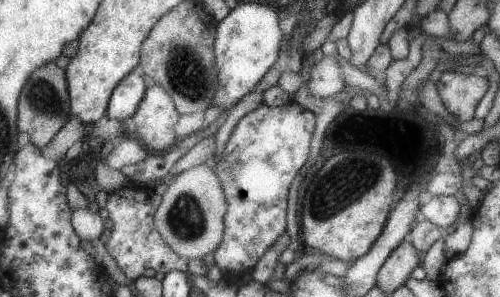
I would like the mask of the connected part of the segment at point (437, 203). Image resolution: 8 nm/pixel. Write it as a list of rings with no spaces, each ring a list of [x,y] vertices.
[[[435,195],[429,202],[419,207],[414,223],[425,220],[425,222],[444,230],[460,217],[459,207],[453,195]]]

